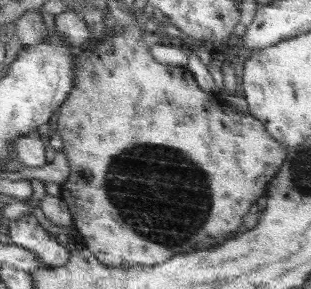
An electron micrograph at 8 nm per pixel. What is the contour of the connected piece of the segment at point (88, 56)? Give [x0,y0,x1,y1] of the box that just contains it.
[52,25,289,268]

